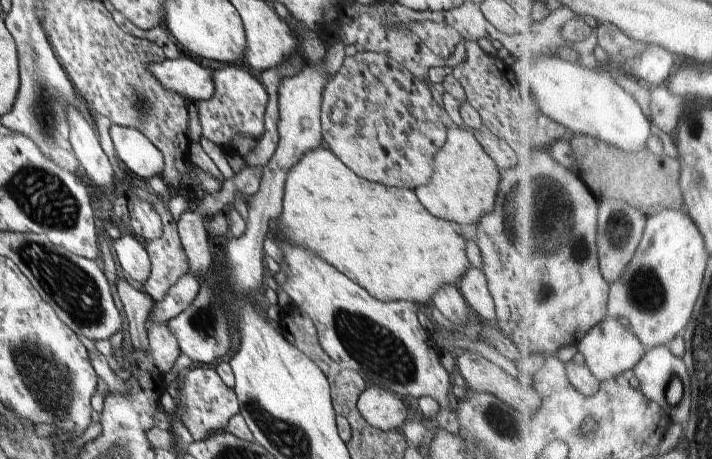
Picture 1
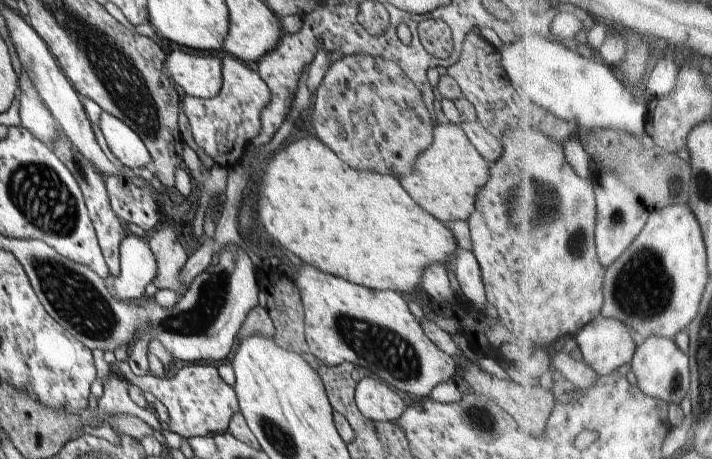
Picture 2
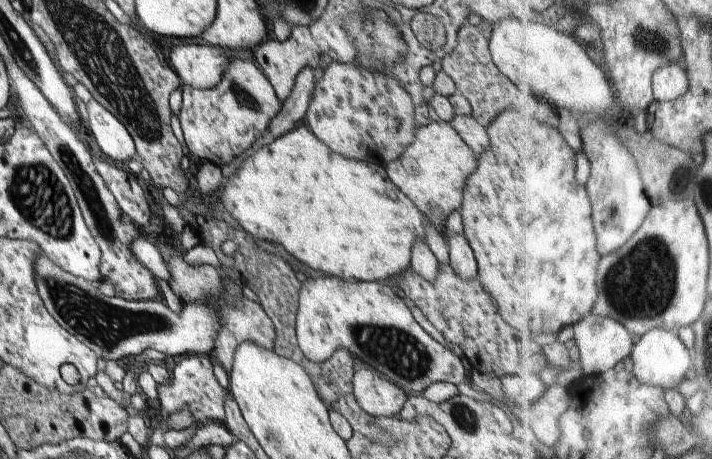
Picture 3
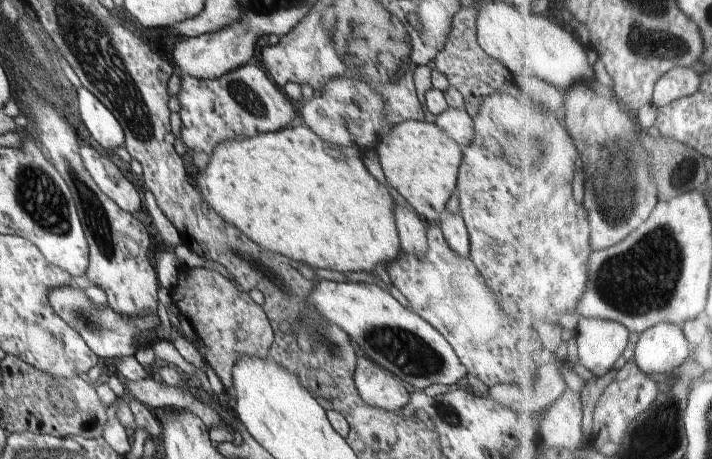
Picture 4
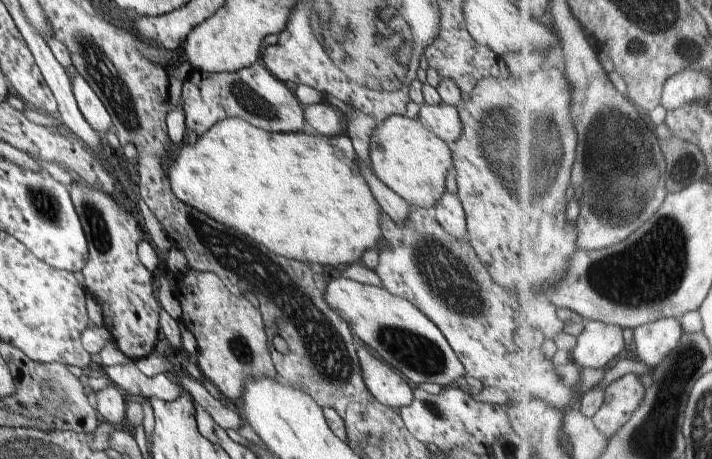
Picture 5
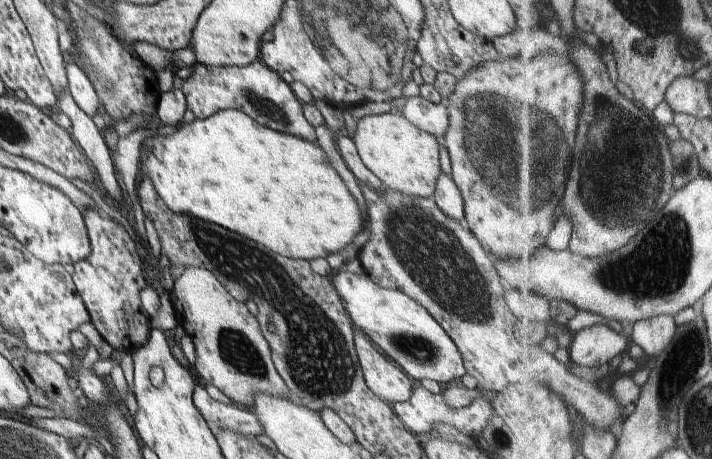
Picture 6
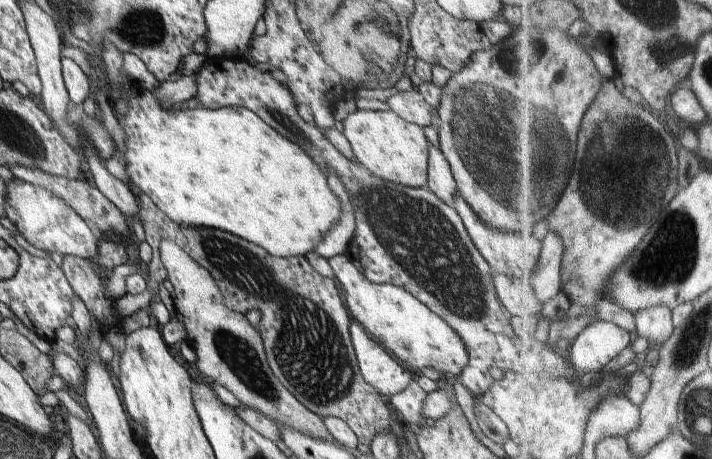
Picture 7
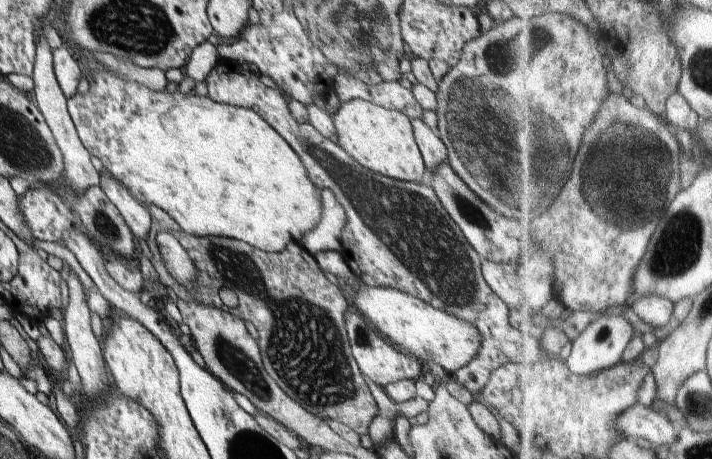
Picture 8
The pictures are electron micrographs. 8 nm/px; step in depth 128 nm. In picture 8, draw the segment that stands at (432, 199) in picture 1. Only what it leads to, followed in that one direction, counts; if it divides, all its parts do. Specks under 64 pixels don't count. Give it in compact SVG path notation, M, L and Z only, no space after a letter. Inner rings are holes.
M354 99L342 103L331 117L337 130L337 144L359 165L399 181L419 183L422 180L426 167L414 138L411 120L405 114L374 102Z

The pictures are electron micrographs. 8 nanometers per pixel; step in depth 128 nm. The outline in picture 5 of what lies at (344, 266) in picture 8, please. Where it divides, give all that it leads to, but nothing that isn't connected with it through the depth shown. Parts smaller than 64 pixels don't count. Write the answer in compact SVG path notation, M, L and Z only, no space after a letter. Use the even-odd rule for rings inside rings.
M328 276L327 285L323 292L326 304L334 309L348 324L352 334L358 337L374 354L386 361L390 366L399 370L410 382L418 386L426 383L436 383L445 388L454 385L454 380L467 374L464 365L458 360L456 353L448 344L438 327L416 308L411 302L402 297L394 296L384 287L359 283L345 276Z

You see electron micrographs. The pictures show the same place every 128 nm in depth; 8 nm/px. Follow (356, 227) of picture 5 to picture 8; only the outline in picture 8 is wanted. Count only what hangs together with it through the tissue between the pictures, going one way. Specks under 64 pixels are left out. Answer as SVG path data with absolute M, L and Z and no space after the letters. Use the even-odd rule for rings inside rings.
M94 68L92 70L89 77L88 94L83 96L76 93L71 96L67 99L67 109L82 144L92 156L96 156L104 164L104 172L110 173L120 184L124 185L140 204L159 206L188 234L197 237L211 236L238 239L260 250L279 253L290 243L300 244L305 234L314 230L314 227L318 226L320 222L323 211L320 188L316 186L315 182L312 182L296 151L255 110L219 103L212 100L208 95L205 97L197 96L194 91L186 95L181 94L179 90L176 90L174 94L168 92L167 89L153 91L143 84L128 82L106 68L100 70Z

